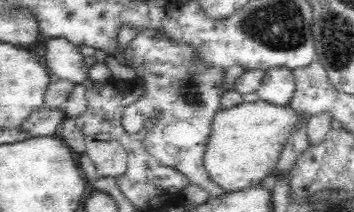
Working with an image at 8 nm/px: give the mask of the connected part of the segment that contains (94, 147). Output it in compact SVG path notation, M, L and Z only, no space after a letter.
M110 134L84 136L85 150L95 164L100 178L116 180L128 173L127 151Z

